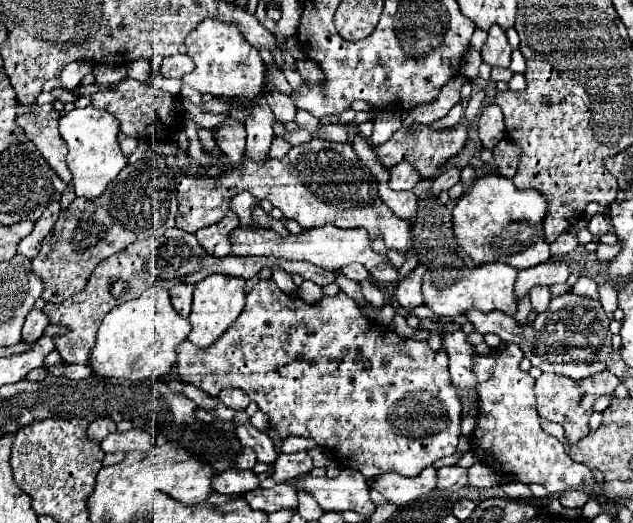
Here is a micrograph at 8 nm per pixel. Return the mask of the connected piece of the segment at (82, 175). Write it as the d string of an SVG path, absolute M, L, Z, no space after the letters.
M95 106L75 108L65 116L61 116L59 132L69 146L67 166L73 174L75 194L85 198L97 198L99 194L103 194L107 184L127 166L127 156L121 152L121 146L117 140L119 120L111 112Z

